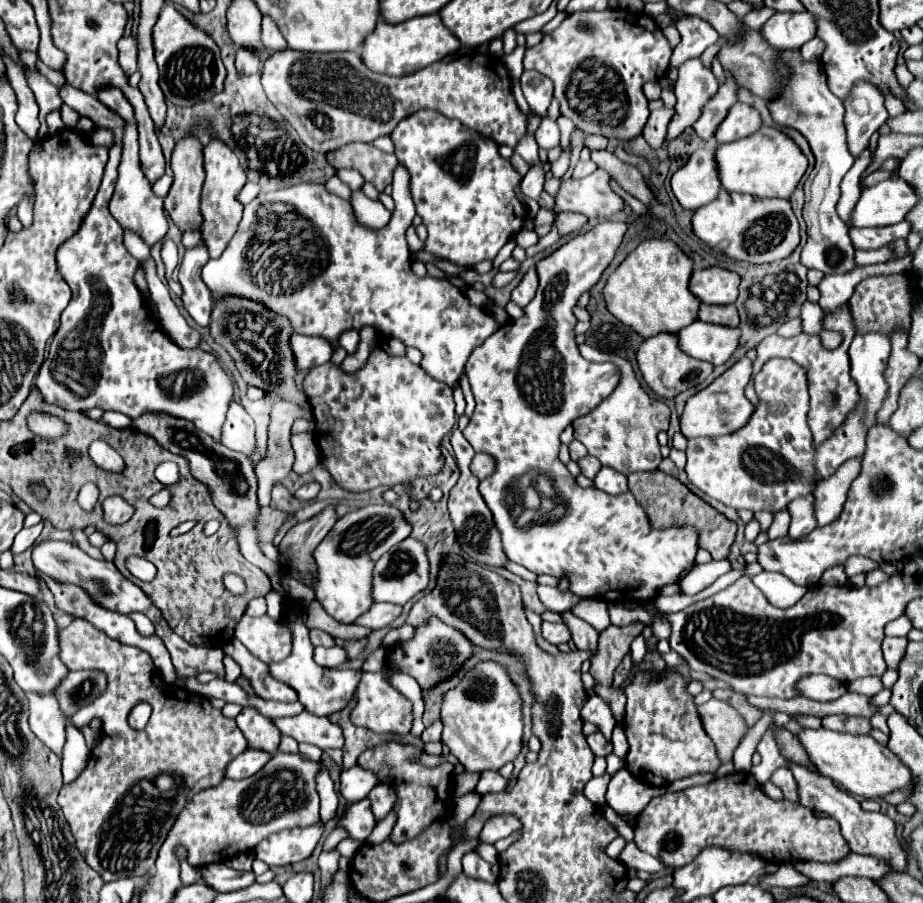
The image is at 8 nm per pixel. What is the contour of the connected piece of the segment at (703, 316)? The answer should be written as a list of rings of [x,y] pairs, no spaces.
[[[702,304],[700,306],[700,320],[734,328],[734,326],[740,324],[740,314],[738,314],[738,308],[734,304],[726,304],[726,306]]]

